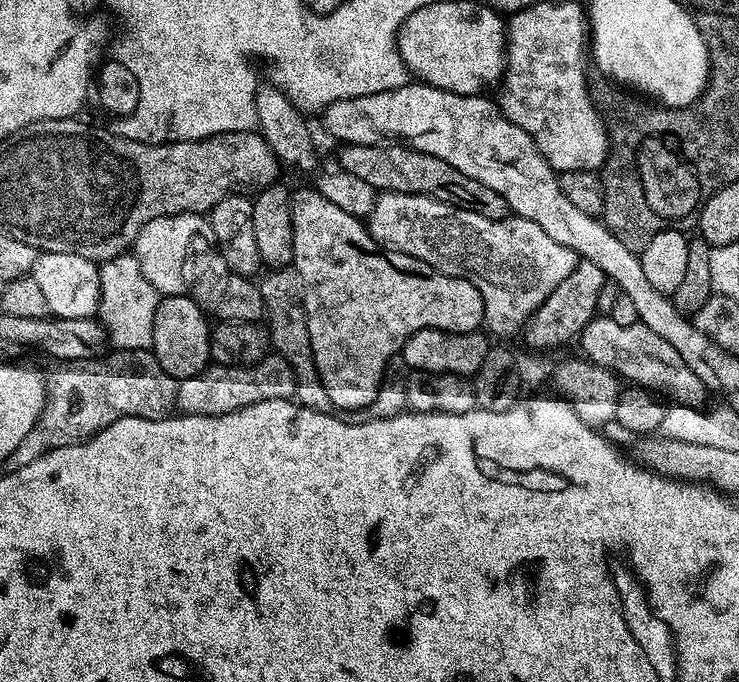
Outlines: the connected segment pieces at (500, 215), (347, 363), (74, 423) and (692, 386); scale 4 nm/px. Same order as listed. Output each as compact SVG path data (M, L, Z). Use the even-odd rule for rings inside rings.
M345 144L339 150L339 167L354 174L354 178L362 178L362 182L370 182L377 193L401 192L429 196L438 202L457 204L459 208L482 214L482 218L491 220L502 220L509 215L510 209L502 194L494 194L490 186L482 186L482 182L466 178L466 174L454 170L450 162L442 162L442 158L434 158L434 154L422 154L401 144Z
M315 187L300 188L297 192L293 191L291 197L294 234L292 264L304 283L304 313L308 319L316 369L336 409L354 410L374 402L388 364L401 355L410 334L423 328L475 332L484 324L482 294L466 277L442 274L434 270L434 266L418 258L410 258L410 254L385 248L368 233L361 217L346 214L346 210L322 198Z
M149 349L112 350L97 360L77 360L57 368L53 376L47 377L48 396L38 422L6 462L9 472L17 472L50 450L79 444L123 416L163 420L176 408L177 377L162 370Z
M597 314L580 331L579 344L584 351L581 352L583 359L612 369L617 377L625 381L628 379L633 385L651 388L665 397L673 396L680 404L700 406L705 403L706 389L698 374L694 374L694 370L690 370L690 366L682 362L678 350L674 350L674 346L670 346L666 338L658 338L658 334L654 334L654 330L650 330L644 324L637 322L634 326L618 326L618 322L614 322L611 315Z

